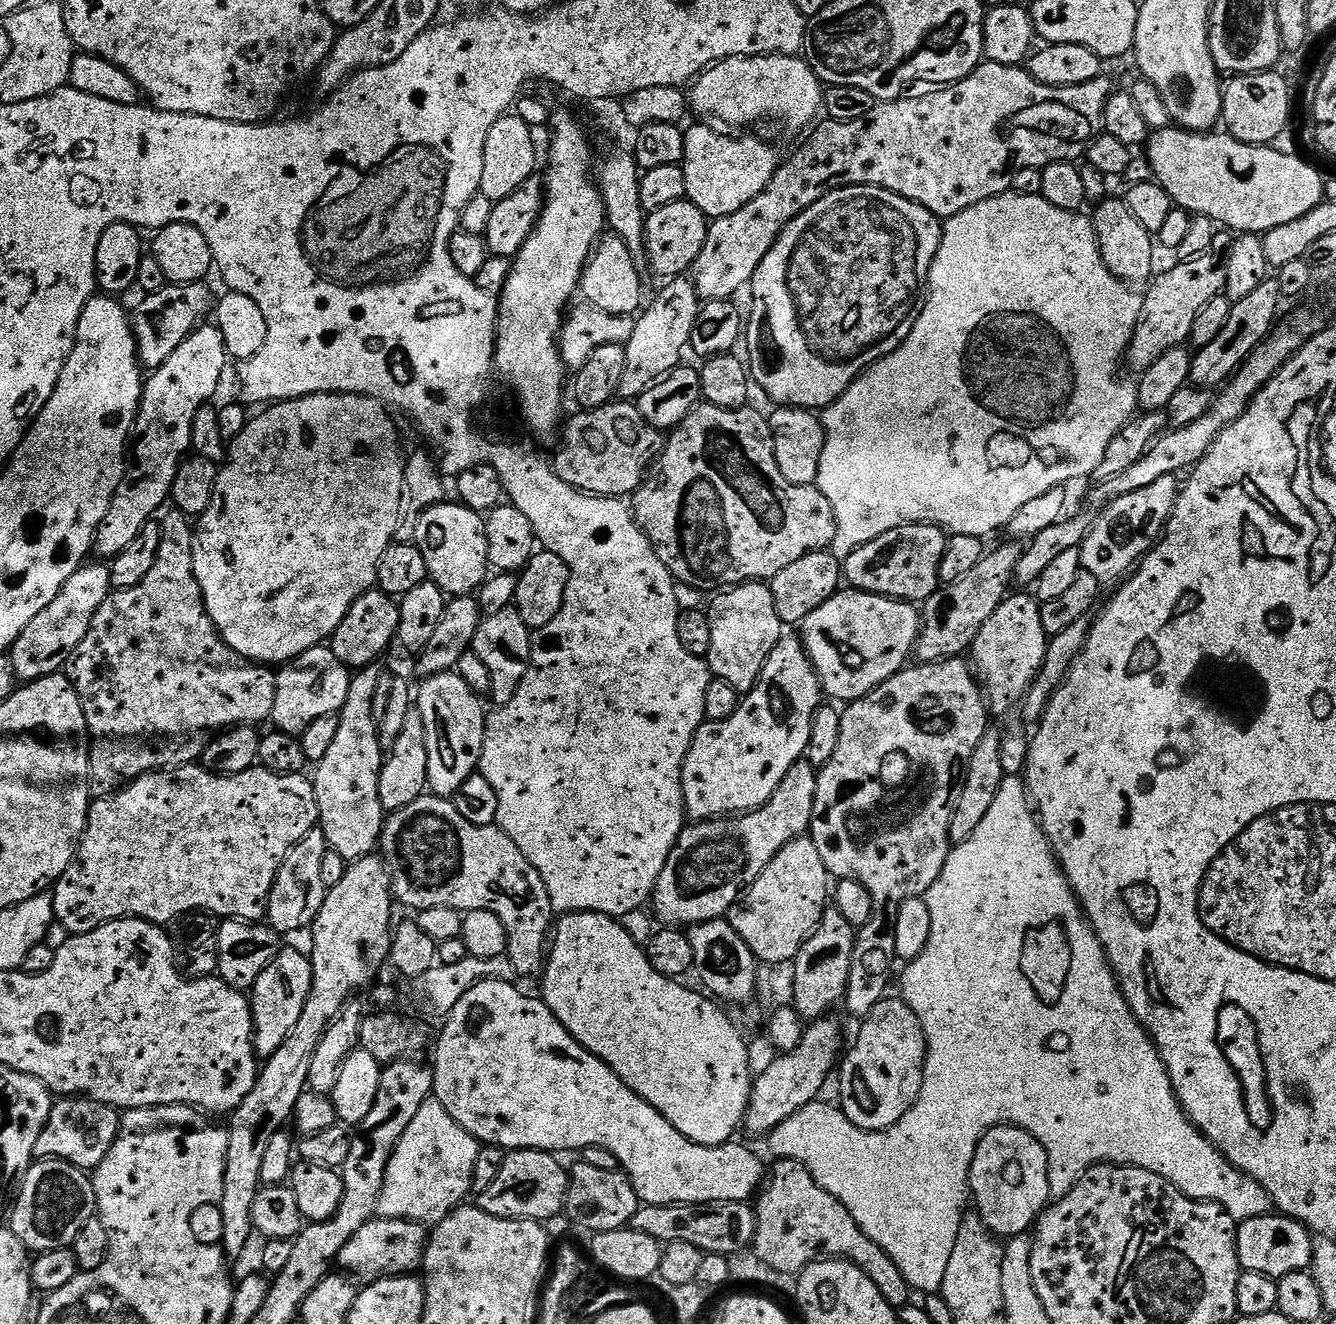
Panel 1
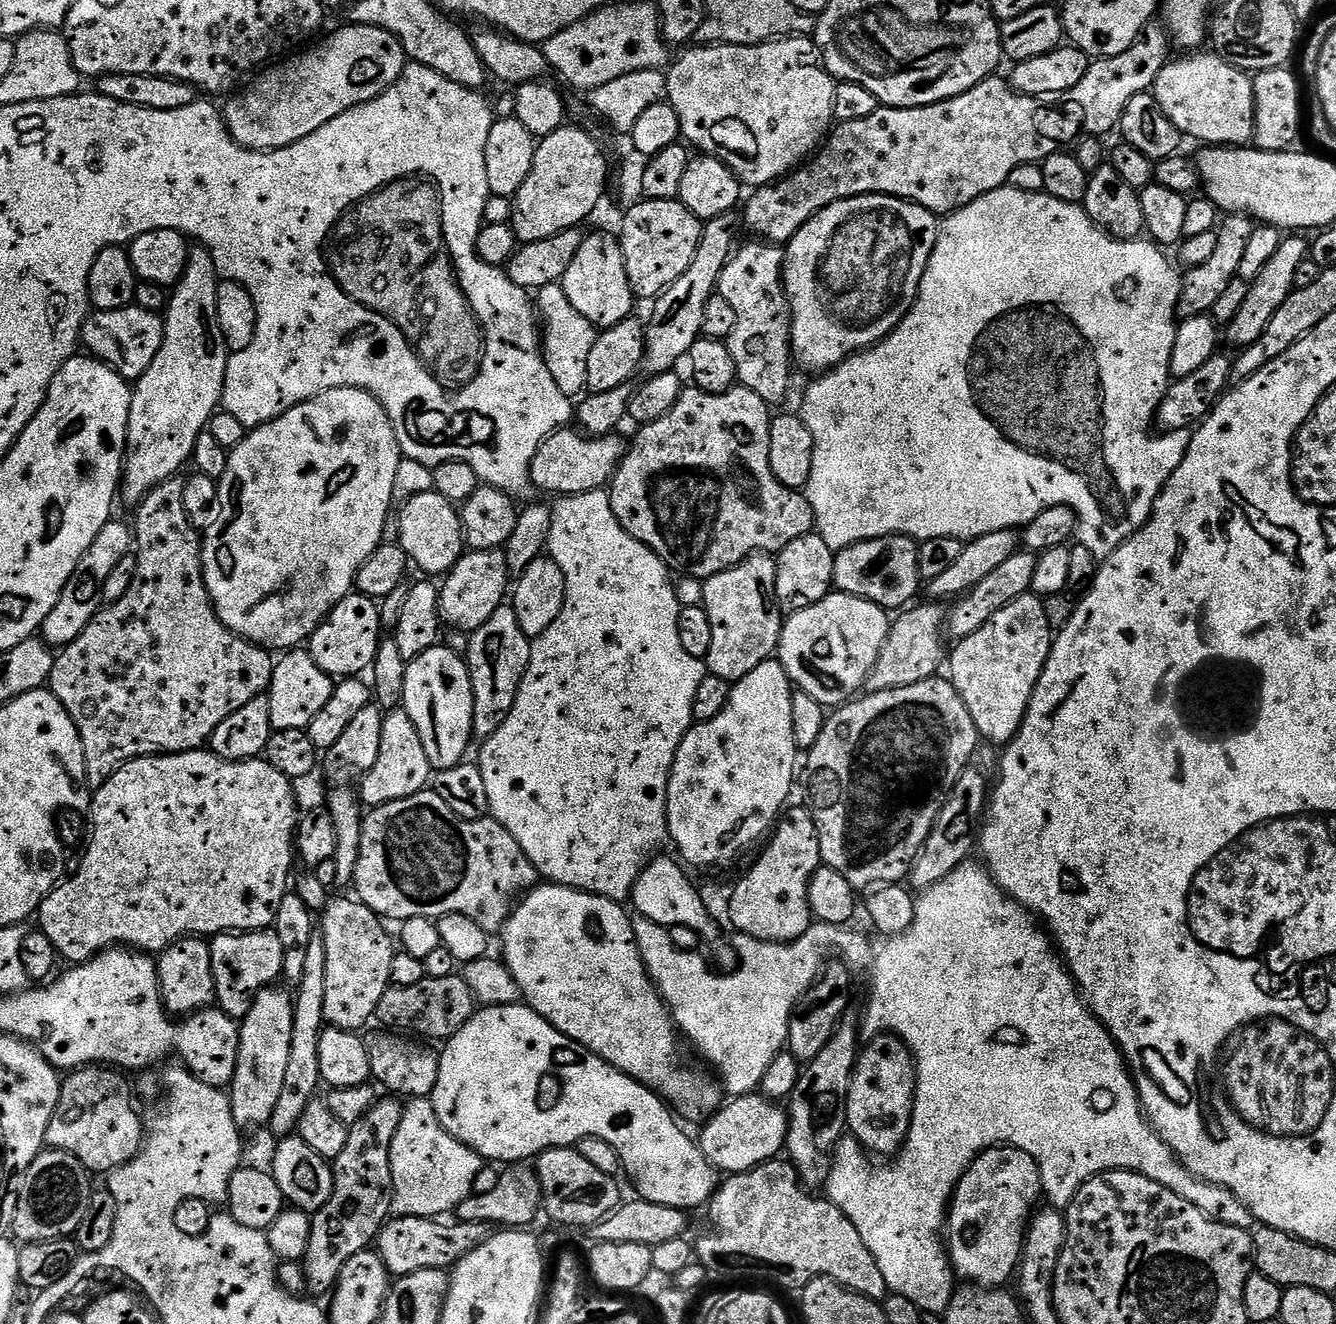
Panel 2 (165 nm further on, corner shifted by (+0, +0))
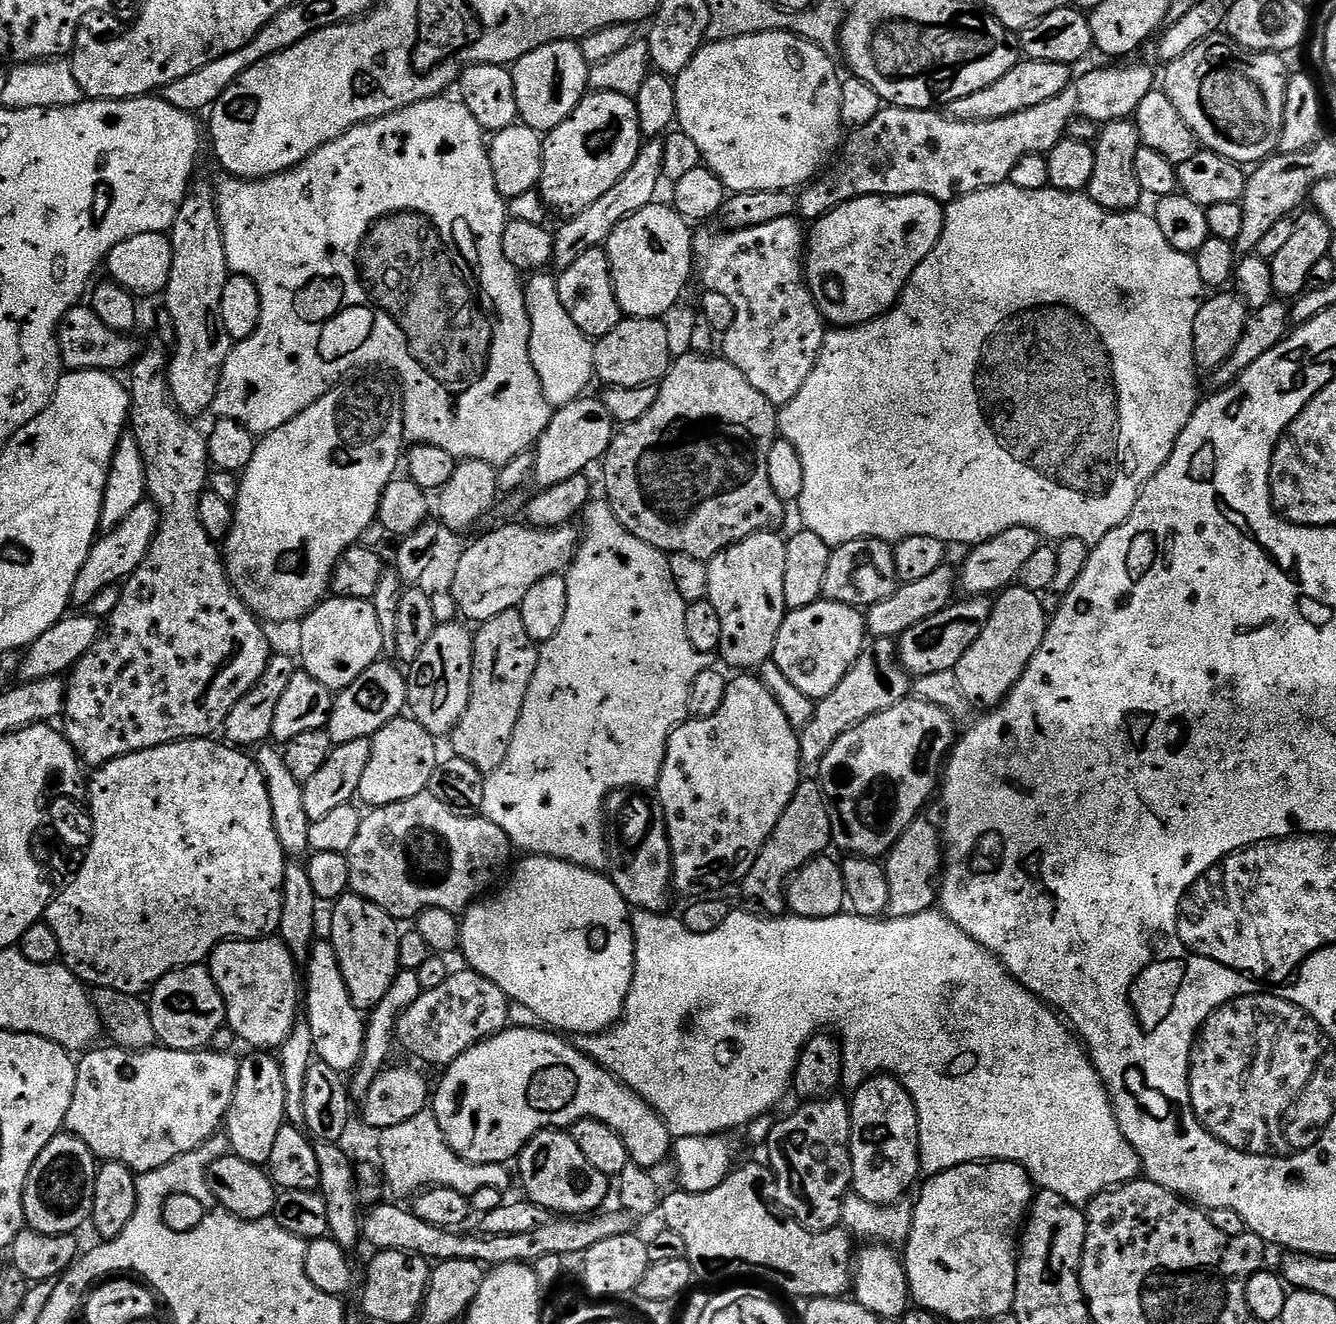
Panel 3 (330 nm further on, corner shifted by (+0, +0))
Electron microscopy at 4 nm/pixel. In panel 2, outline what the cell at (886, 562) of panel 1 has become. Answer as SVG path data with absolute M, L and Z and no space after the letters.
M883 536L873 540L863 540L854 546L843 548L836 553L832 582L839 591L858 598L866 598L879 608L903 609L917 599L916 591L919 588L921 591L922 588L918 570L917 541L908 536Z

